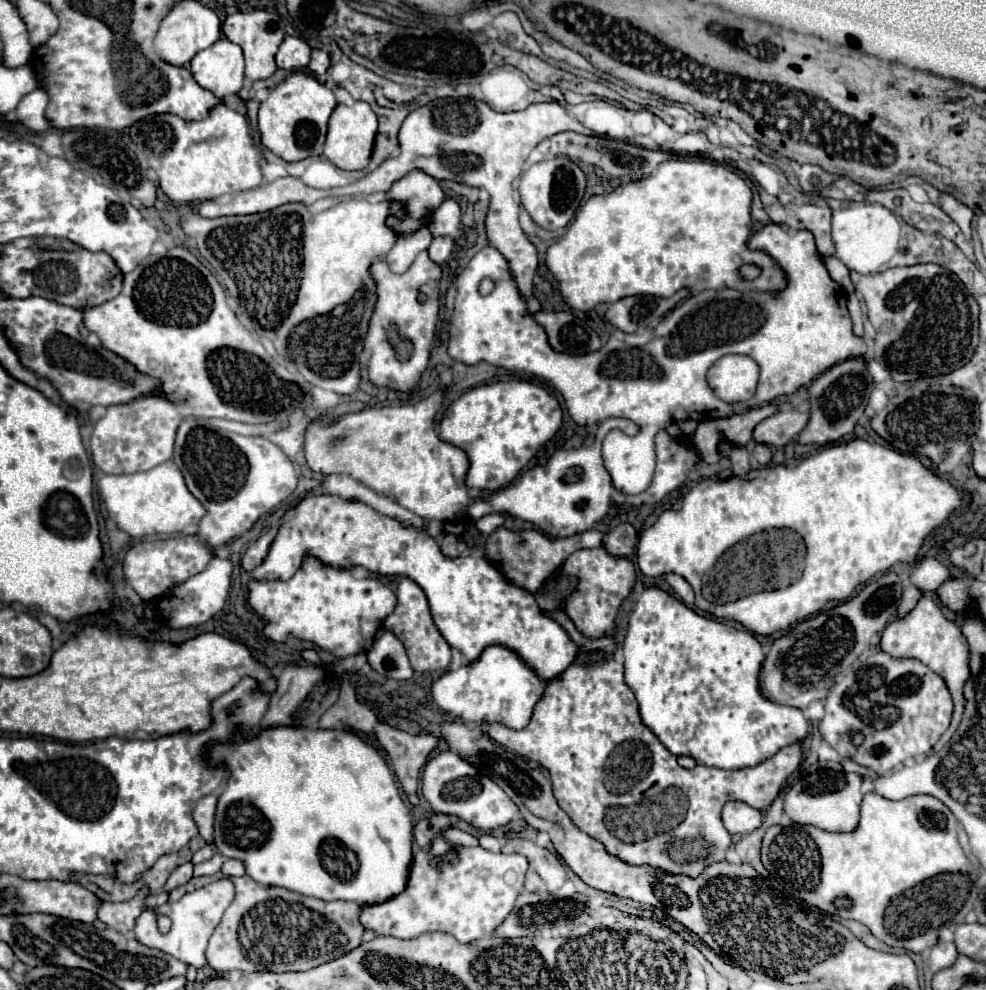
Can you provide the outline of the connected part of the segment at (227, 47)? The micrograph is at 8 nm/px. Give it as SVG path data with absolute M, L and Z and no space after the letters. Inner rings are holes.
M220 38L208 50L200 50L190 62L190 72L198 86L216 98L238 94L244 82L244 56L240 46Z

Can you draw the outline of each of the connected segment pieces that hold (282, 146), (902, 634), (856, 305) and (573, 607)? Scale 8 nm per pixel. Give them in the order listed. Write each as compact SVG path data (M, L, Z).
M292 72L276 88L270 90L268 98L258 110L258 130L262 144L286 162L298 162L308 156L320 156L326 140L326 126L336 98L330 88L320 84L312 74Z
M922 596L918 600L918 604L900 620L894 620L892 624L886 626L886 630L882 632L882 642L880 642L882 650L894 658L916 658L922 664L926 664L932 672L936 672L948 686L952 700L954 700L954 714L952 714L952 722L948 726L948 730L942 734L942 738L936 742L934 750L942 750L952 734L956 732L960 720L962 720L962 712L964 712L964 696L962 696L962 686L964 682L970 678L970 668L968 668L968 644L966 638L962 636L960 628L946 620L942 608L938 606L938 602L930 596Z
M855 293L847 296L848 310L850 310L850 316L852 316L852 322L854 322L854 334L862 336L864 334L864 328L862 328L862 318L860 318L860 302Z
M602 546L570 554L560 566L560 574L572 574L578 578L578 588L572 596L568 596L564 612L574 622L576 630L586 638L600 638L614 626L622 602L630 596L636 582L634 564L628 558L610 556Z

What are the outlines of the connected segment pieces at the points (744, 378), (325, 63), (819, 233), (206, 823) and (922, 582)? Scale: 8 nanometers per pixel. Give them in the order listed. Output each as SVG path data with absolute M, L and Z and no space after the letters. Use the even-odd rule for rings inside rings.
M722 356L708 370L708 384L724 402L750 400L758 384L758 364L750 356Z
M312 50L312 60L308 64L308 70L314 72L316 76L322 76L326 74L328 66L330 66L330 56L324 50Z
M774 200L772 204L766 206L766 212L774 224L786 224L792 230L808 230L814 234L818 252L822 256L832 256L834 254L834 244L830 236L830 218L832 210L830 208L820 208L814 204L780 204Z
M208 794L204 798L198 800L196 808L194 808L194 822L200 830L200 836L212 844L214 836L212 836L212 824L214 824L214 812L216 812L216 802L218 802L218 796L216 794Z
M934 558L920 560L910 574L910 582L924 594L936 592L944 582L948 582L952 578L954 578L952 570L946 568L944 564L940 564L938 560L934 560Z

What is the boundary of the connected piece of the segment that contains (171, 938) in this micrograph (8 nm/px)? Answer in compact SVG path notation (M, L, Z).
M228 878L216 880L200 890L194 890L190 894L184 894L178 902L166 902L164 906L156 908L156 912L166 914L172 920L172 928L168 934L160 934L160 930L156 930L156 912L146 910L138 920L136 920L136 928L134 934L138 938L138 942L142 942L144 946L162 950L166 954L172 954L174 958L192 964L196 968L202 968L206 964L206 946L208 946L208 938L212 936L214 928L218 926L224 910L230 906L230 902L234 900L234 886Z

